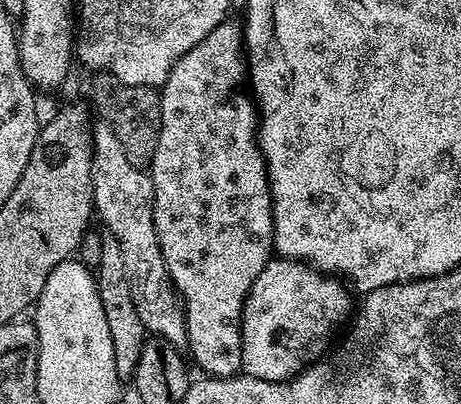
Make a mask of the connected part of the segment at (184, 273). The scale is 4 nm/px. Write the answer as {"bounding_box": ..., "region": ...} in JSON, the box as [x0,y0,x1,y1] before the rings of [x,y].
{"bounding_box":[149,22,275,378],"region":[[[232,22],[217,25],[213,31],[197,46],[193,46],[182,56],[167,76],[159,92],[159,105],[161,106],[161,126],[157,138],[157,150],[153,154],[153,162],[149,175],[155,187],[155,205],[153,206],[153,222],[155,233],[161,246],[161,254],[167,263],[171,275],[171,282],[175,285],[178,299],[181,301],[181,312],[187,315],[187,348],[191,351],[190,359],[200,368],[200,373],[211,378],[226,378],[236,375],[243,367],[243,333],[241,321],[243,319],[243,303],[251,292],[255,279],[265,270],[267,261],[272,259],[275,231],[271,218],[271,185],[267,183],[267,164],[263,161],[263,152],[259,148],[257,135],[257,104],[250,95],[243,93],[245,86],[245,40],[241,35],[241,28]]]}

